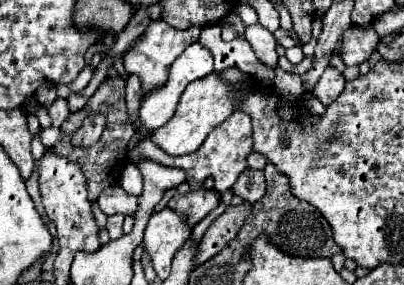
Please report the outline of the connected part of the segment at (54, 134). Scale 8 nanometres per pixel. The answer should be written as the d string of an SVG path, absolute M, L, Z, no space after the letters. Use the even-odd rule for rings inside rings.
M49 127L49 129L43 129L43 131L41 131L41 141L43 141L45 147L53 147L61 137L63 137L63 131L61 131L61 129Z

